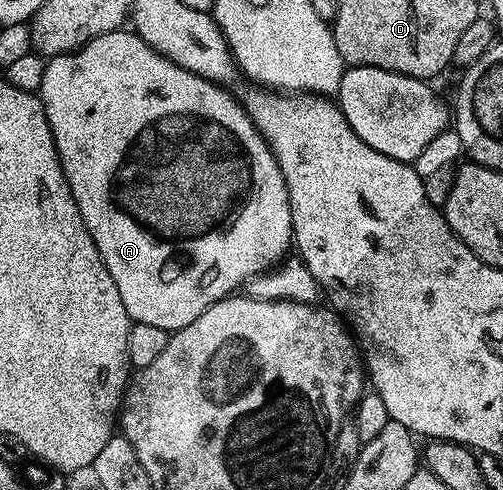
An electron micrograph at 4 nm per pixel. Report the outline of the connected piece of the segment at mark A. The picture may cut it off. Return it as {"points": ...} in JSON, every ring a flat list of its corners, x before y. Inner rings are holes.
{"points":[[122,29,103,37,95,37,76,51,52,56,45,64,39,98,53,134,55,149,59,153,61,168,67,177,67,185,133,323,159,325,159,329,170,333,183,329,183,325,191,325,191,321,195,321,199,313,203,313,220,299,230,298,240,288,237,287,240,283,241,286,248,284,253,276,286,258,288,251,285,250,288,247,290,250,293,243,293,226,283,173,240,98,236,94,233,96,222,84,213,83,175,65,175,61,151,49,151,45,147,45,147,41,143,41,132,30]]}

